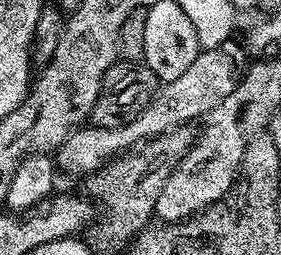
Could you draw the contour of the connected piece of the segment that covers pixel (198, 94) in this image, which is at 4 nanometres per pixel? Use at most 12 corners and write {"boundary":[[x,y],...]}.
{"boundary":[[236,39],[201,48],[132,121],[89,124],[55,154],[70,176],[97,173],[141,143],[199,122],[238,87]]}

